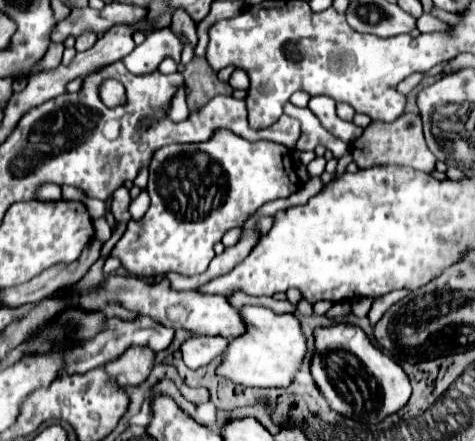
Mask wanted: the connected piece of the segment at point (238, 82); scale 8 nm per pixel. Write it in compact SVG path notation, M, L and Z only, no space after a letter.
M236 69L236 71L232 73L232 77L230 77L230 85L232 85L234 89L248 89L248 85L250 85L248 75L246 75L242 69Z

